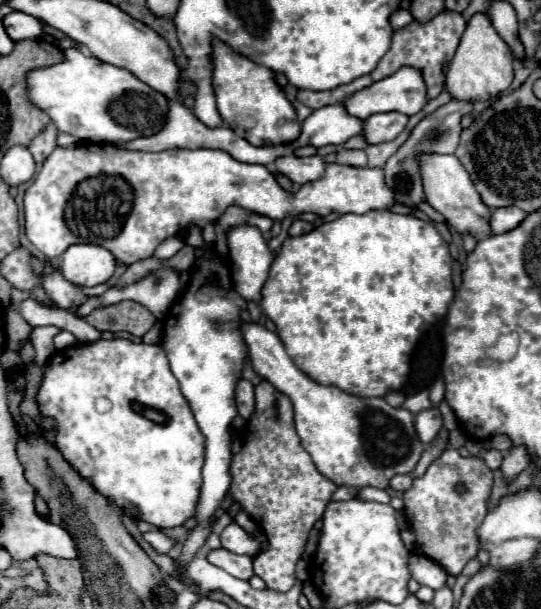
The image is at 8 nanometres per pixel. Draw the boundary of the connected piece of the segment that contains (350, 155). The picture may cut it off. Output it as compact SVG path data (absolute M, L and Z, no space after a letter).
M344 148L338 150L338 164L366 166L366 162L368 162L368 156L366 156L364 150L344 150Z

